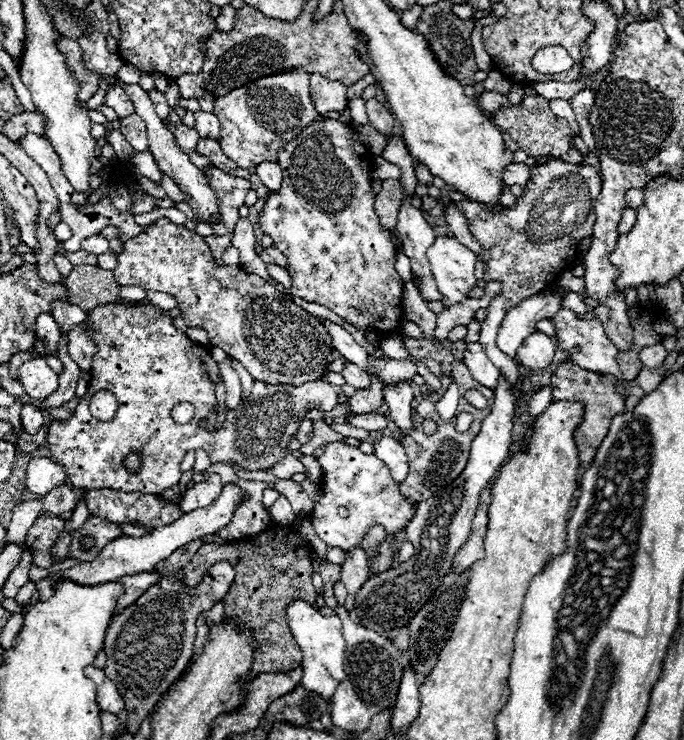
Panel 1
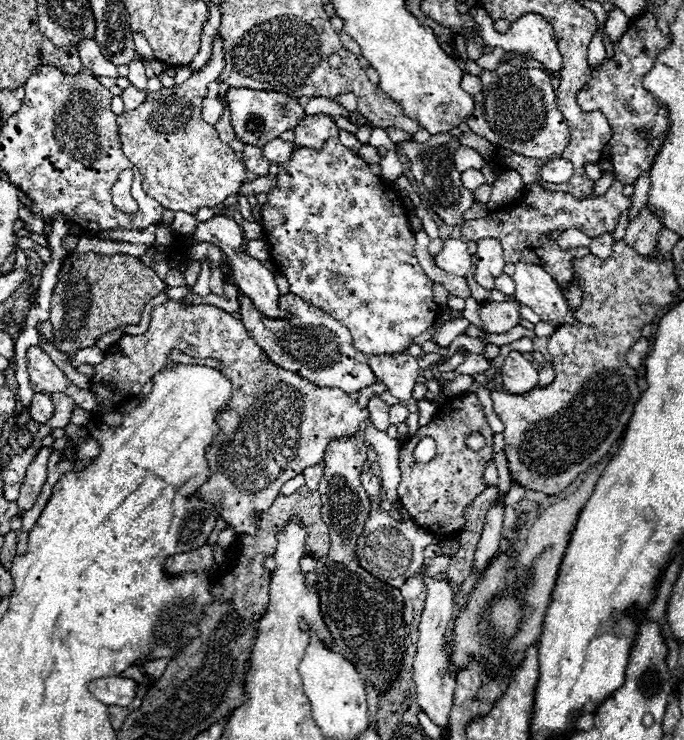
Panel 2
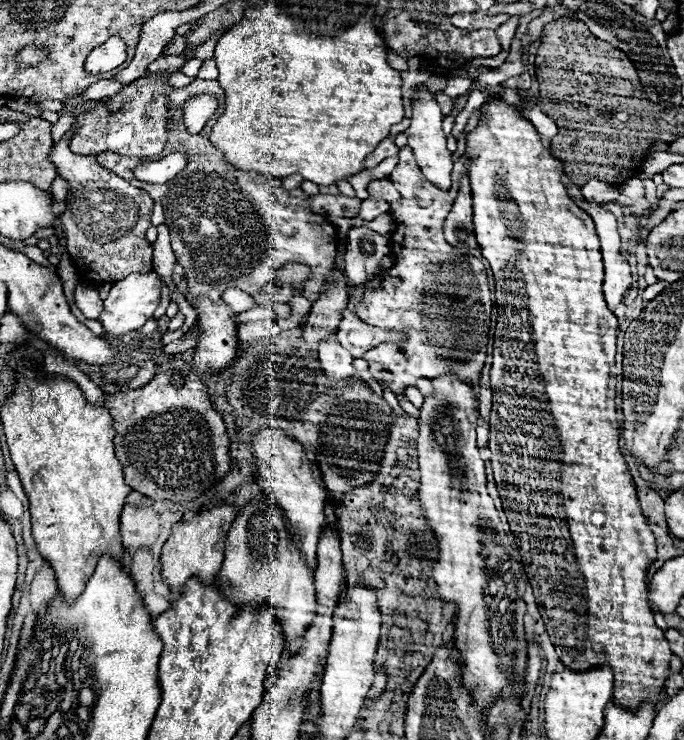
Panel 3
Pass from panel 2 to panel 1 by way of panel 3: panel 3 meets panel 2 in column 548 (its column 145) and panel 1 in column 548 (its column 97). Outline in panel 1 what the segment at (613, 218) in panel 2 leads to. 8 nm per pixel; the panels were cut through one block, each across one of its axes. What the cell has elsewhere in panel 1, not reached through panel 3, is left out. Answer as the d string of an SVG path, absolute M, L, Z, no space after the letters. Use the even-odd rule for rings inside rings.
M536 164L532 166L532 178L530 184L524 186L524 194L502 214L492 214L476 202L456 202L458 210L468 218L470 234L482 246L484 280L502 282L502 292L486 308L486 318L480 326L480 344L510 382L516 382L518 372L514 360L504 356L496 346L498 328L510 308L554 284L558 276L574 264L580 240L592 234L596 222L594 202L600 194L602 180L582 176L584 168L580 164Z

